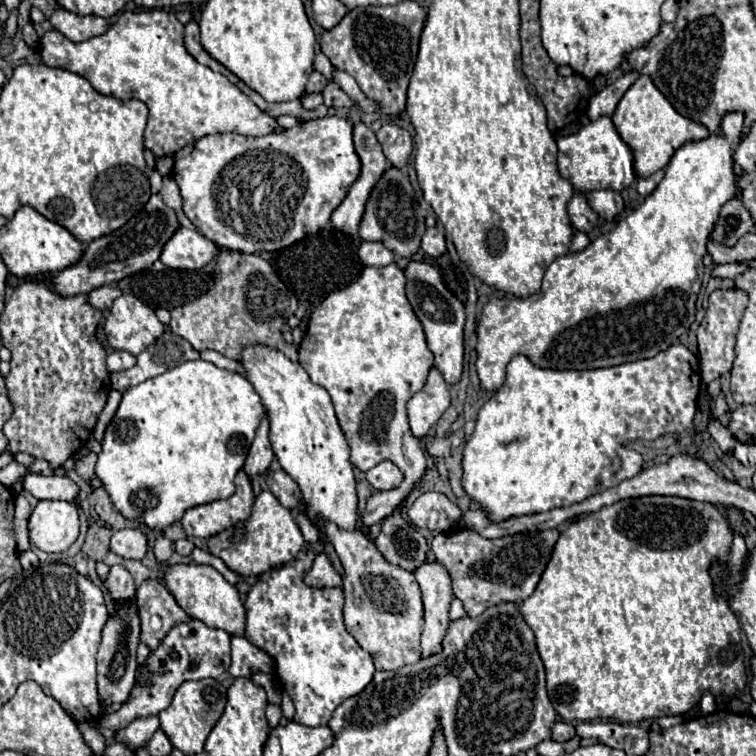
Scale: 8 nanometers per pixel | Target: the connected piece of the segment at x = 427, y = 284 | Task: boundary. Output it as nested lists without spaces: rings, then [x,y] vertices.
[[[408,261],[408,265],[404,267],[404,277],[406,277],[406,297],[424,327],[428,349],[434,353],[434,367],[442,373],[448,385],[458,383],[464,359],[464,341],[462,341],[464,305],[446,289],[438,269],[432,267],[430,263]]]

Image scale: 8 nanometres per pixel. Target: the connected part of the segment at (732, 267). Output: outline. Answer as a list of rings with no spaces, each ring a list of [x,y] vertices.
[[[726,263],[726,265],[716,265],[712,269],[712,277],[720,277],[720,279],[734,279],[740,273],[744,273],[748,269],[748,263]]]

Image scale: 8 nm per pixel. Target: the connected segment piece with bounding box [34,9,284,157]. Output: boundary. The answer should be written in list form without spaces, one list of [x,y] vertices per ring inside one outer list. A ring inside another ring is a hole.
[[[124,11],[104,35],[80,43],[70,41],[60,31],[46,31],[34,53],[40,57],[40,63],[48,67],[62,67],[82,75],[102,95],[144,101],[150,111],[143,134],[144,145],[156,157],[178,153],[184,145],[210,133],[232,131],[260,137],[272,131],[284,131],[274,117],[262,113],[222,73],[200,65],[186,51],[184,25],[170,11]]]

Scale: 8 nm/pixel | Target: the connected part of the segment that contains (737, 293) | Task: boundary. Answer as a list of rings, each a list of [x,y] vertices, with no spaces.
[[[716,289],[710,293],[708,299],[710,301],[708,301],[706,317],[698,327],[698,357],[700,357],[700,375],[704,383],[710,383],[712,379],[732,369],[736,333],[738,333],[738,325],[744,315],[744,309],[748,305],[748,297],[742,289]]]

